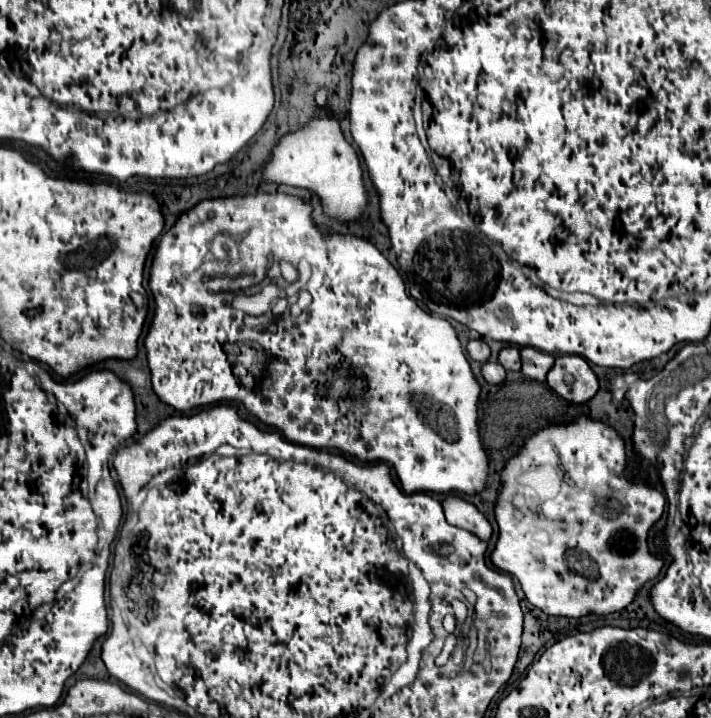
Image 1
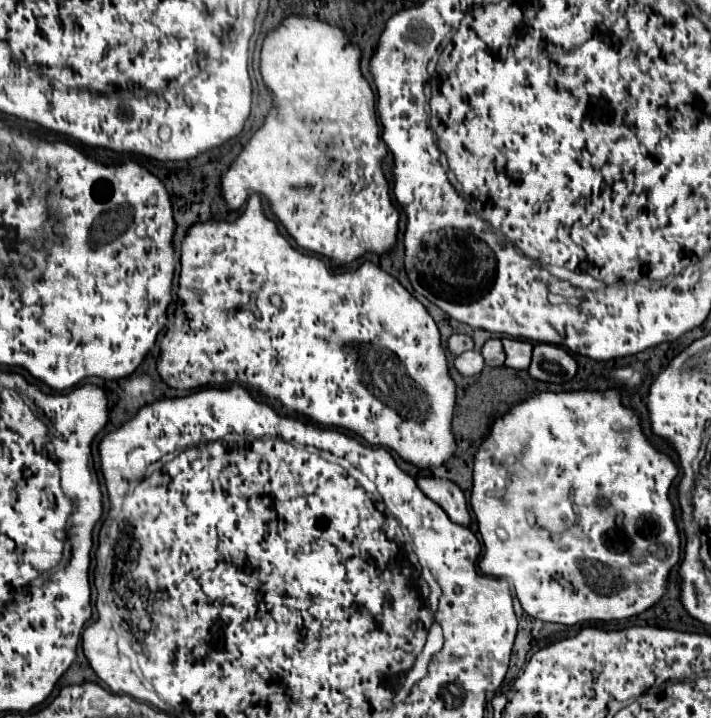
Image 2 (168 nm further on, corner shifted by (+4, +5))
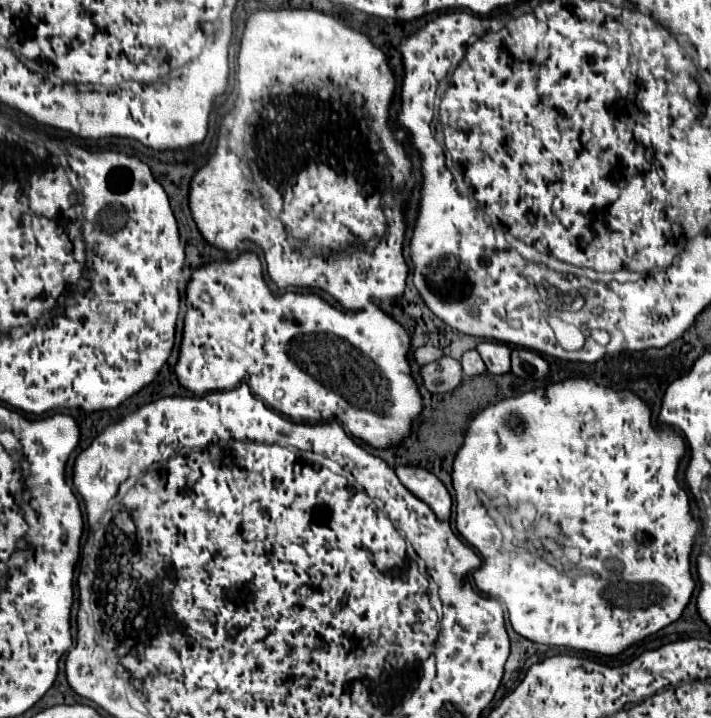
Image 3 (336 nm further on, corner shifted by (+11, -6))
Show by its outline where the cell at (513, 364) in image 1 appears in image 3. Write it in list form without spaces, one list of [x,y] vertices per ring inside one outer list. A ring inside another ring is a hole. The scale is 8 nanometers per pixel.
[[[467,350],[467,352],[461,356],[461,368],[463,368],[463,374],[465,374],[465,376],[477,376],[477,374],[483,374],[483,372],[485,372],[485,364],[483,364],[483,360],[477,356],[475,350]]]

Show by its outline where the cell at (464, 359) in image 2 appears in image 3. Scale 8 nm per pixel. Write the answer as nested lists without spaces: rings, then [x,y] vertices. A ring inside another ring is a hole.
[[[443,356],[441,360],[421,366],[419,374],[423,378],[423,386],[427,388],[427,392],[445,394],[459,386],[463,372],[461,372],[461,364],[457,364],[457,360]]]

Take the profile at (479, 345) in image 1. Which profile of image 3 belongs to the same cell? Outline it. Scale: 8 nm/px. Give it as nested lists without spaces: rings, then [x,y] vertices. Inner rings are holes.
[[[421,346],[421,348],[417,348],[417,350],[413,352],[413,360],[415,360],[419,366],[437,360],[439,356],[441,356],[441,352],[439,352],[435,346]]]

